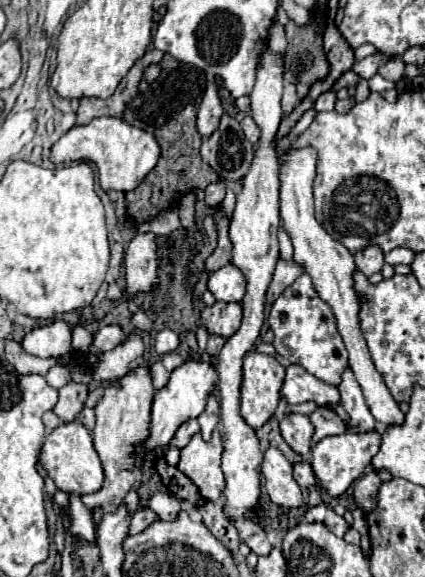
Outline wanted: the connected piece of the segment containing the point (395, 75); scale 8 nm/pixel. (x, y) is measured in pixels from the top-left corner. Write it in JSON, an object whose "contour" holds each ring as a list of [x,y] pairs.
{"contour":[[[395,56],[395,58],[391,58],[385,66],[379,68],[379,74],[381,74],[383,78],[391,80],[391,82],[399,82],[399,80],[403,78],[403,68],[405,68],[405,62],[403,62],[399,56]]]}

